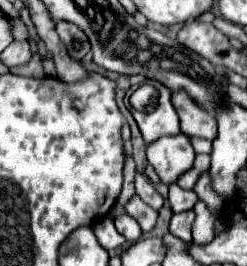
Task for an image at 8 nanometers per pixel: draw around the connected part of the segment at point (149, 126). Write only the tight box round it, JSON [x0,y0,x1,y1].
[130,82,180,144]

